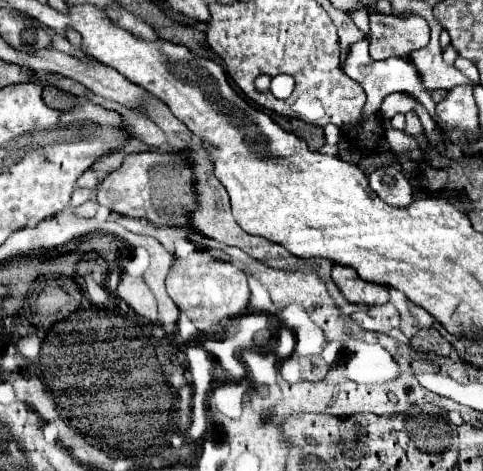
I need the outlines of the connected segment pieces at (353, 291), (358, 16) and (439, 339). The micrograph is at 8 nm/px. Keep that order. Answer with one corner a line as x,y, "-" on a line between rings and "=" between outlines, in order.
334,265
332,267
332,279
350,303
356,303
356,305
382,305
390,299
386,287
362,281
352,267
=
358,9
358,11
350,13
350,17
352,17
352,21
356,23
356,27
358,27
360,31
364,31
366,37
368,37
368,31
370,31
370,25
368,25
368,11
=
420,329
418,337
414,337
414,339
410,341
410,345
412,345
416,351
436,353
436,355
442,355
442,357
452,355
450,343
448,343
436,329

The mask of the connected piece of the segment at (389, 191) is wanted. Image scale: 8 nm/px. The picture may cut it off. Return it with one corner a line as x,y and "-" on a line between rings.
382,167
370,173
370,187
380,199
394,207
406,207
412,201
412,185
404,173
394,167

